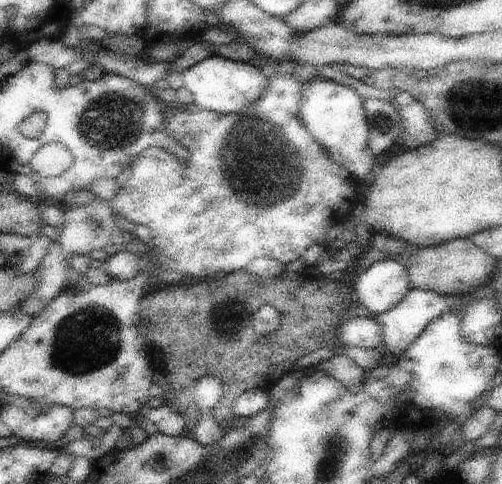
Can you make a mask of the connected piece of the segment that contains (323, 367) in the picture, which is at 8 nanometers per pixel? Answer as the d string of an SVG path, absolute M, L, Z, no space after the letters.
M341 353L328 360L322 360L316 365L319 371L334 377L336 380L343 382L343 385L350 392L359 392L365 386L365 374L367 371L359 368L349 356Z

